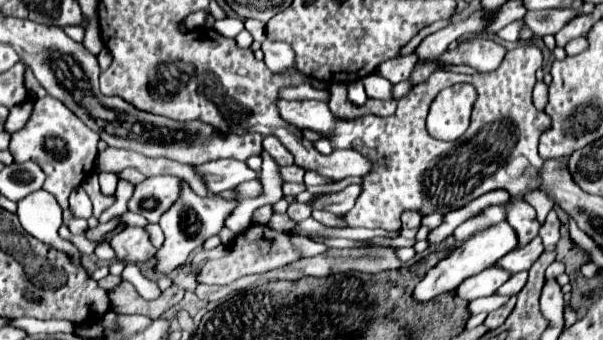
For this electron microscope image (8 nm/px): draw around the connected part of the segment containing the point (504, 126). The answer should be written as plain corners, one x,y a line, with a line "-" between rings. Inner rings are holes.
521,44
513,50
509,50
505,54
501,66
493,72
473,74
473,76
455,74
455,72
435,72
425,84
419,84
409,94
405,94
397,104
397,112
389,118
363,116
363,118
349,120
349,122
337,120
331,114
329,106
319,100
287,102
287,100
279,98
277,110
285,122
293,124
299,130
309,128
309,130
321,132
323,136
327,136
331,132
333,148
357,148
359,152
369,156
369,160
373,160
373,164
377,164
377,160
383,158
385,164
381,164
381,168
377,168
377,172
371,172
369,176
365,176
363,192
357,198
357,204
343,218
347,220
349,226
399,230
399,226
401,226
399,216
403,210
417,210
423,214
431,214
431,212
447,214
449,210
457,210
457,208
469,204
471,200
479,198
485,192
501,188
501,190
507,190
511,196
523,198
527,194
527,190
533,188
533,184
537,184
537,168
541,168
541,156
537,154
537,140
539,140
541,132
545,128
549,128
549,116
545,116
545,112
537,110
531,102
531,90
535,86
535,72
537,72
537,68
541,68
541,64
543,64
541,50
537,50
531,44
-
463,82
473,84
477,90
477,100
473,104
473,114
471,114
471,126
457,142
441,142
441,140
429,138
427,128
425,128
429,104
445,86
463,84

